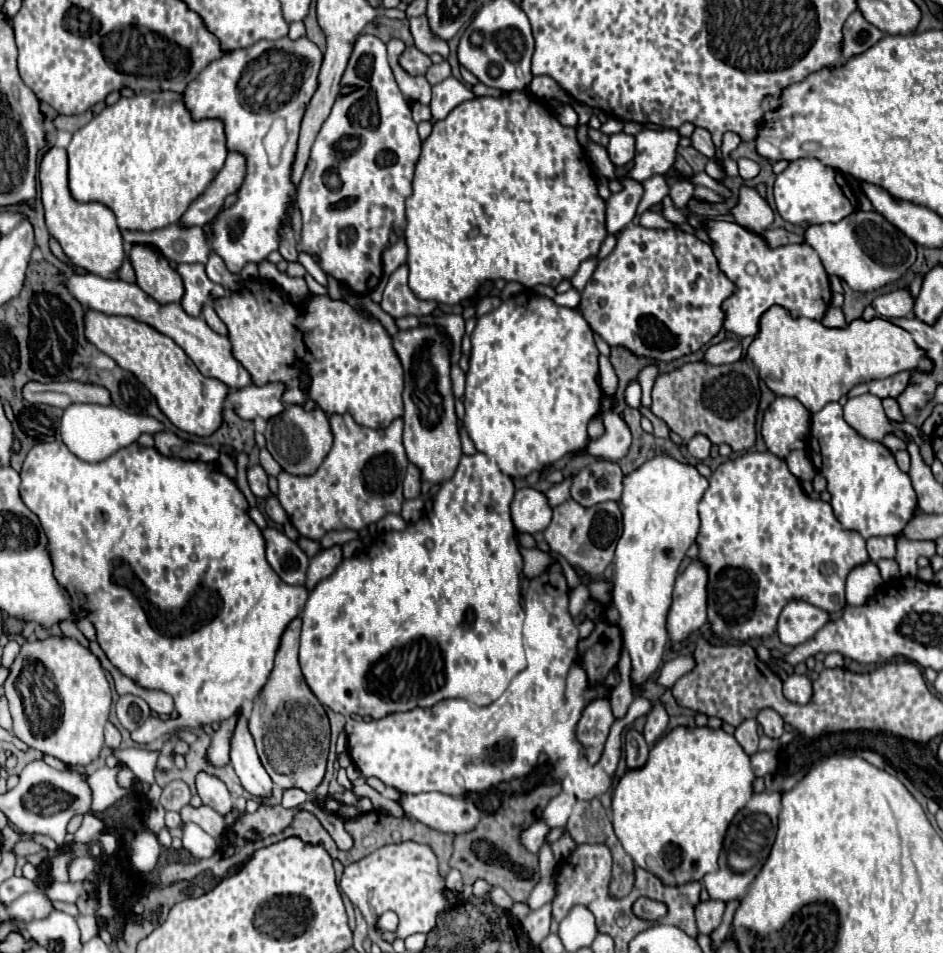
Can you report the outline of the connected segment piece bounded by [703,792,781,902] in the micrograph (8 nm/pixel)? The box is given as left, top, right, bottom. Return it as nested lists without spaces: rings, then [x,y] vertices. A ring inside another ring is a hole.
[[[759,792],[759,794],[753,794],[751,802],[743,810],[737,812],[723,842],[723,850],[719,856],[719,872],[707,874],[703,878],[705,888],[713,900],[729,902],[729,900],[741,898],[747,892],[751,882],[757,878],[761,866],[765,864],[771,852],[771,846],[775,842],[779,810],[781,810],[779,792]]]

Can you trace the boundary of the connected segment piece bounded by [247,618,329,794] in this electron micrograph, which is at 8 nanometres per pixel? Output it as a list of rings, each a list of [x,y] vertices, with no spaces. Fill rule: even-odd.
[[[295,618],[281,638],[275,668],[269,676],[269,682],[253,704],[247,726],[255,740],[261,764],[265,766],[271,780],[285,790],[301,788],[305,794],[313,794],[325,776],[329,752],[329,720],[321,702],[313,696],[303,680],[297,660],[299,632],[301,618]]]

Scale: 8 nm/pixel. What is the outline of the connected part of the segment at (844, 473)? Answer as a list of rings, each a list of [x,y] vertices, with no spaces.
[[[829,402],[813,414],[807,452],[813,466],[827,478],[827,490],[833,496],[831,506],[843,528],[871,538],[897,534],[913,518],[917,496],[911,478],[897,468],[893,454],[881,442],[865,440],[845,422],[839,402]]]

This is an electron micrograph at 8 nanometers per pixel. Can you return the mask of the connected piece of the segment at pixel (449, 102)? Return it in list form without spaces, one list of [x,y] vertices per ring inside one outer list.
[[[449,76],[443,82],[433,86],[433,100],[431,100],[431,112],[435,120],[443,120],[447,112],[457,108],[461,102],[473,100],[475,94],[457,78]]]

